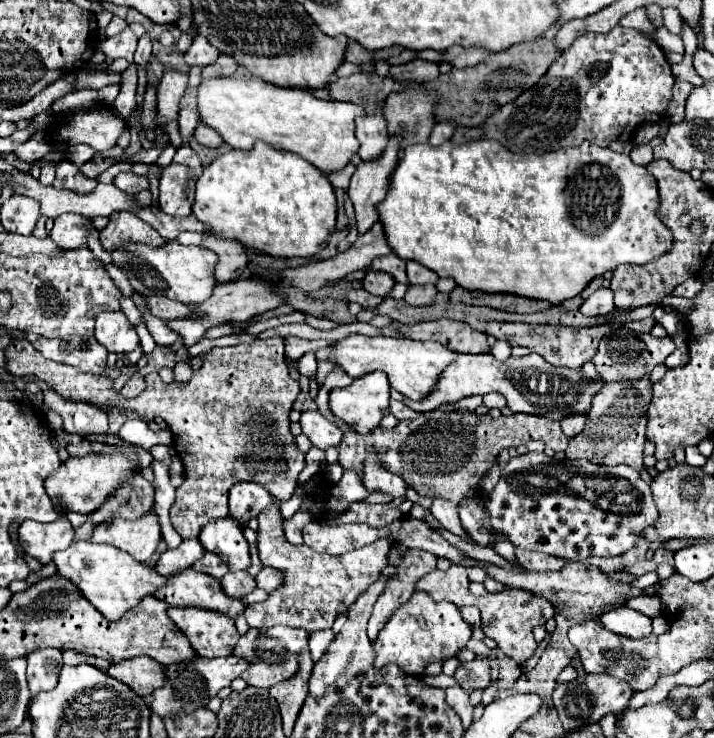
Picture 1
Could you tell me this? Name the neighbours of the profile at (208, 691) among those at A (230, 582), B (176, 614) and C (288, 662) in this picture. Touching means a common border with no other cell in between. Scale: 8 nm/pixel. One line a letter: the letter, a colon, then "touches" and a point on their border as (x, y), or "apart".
A: apart
B: touches (214, 657)
C: touches (242, 658)

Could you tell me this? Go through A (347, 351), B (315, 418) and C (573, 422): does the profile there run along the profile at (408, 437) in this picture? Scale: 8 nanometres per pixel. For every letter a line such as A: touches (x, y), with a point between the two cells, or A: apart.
A: touches (344, 371)
B: touches (334, 424)
C: touches (562, 431)

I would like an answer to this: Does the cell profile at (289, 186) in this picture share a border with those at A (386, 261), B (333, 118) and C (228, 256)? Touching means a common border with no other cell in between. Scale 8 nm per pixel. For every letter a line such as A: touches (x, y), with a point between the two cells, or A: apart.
A: apart
B: touches (282, 150)
C: touches (230, 238)

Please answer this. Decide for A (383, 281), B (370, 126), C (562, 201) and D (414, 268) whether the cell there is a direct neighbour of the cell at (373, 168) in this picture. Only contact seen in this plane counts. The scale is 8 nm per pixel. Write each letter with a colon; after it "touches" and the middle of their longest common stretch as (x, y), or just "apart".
A: apart
B: touches (381, 154)
C: touches (388, 187)
D: apart

